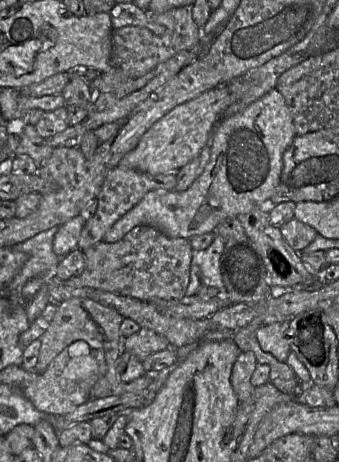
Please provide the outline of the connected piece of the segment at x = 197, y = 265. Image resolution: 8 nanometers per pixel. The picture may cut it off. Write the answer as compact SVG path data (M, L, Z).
M215 234L213 242L207 249L193 250L186 296L197 294L202 286L212 286L218 289L217 297L225 303L225 306L231 305L227 301L227 291L220 267L224 244L223 238Z

